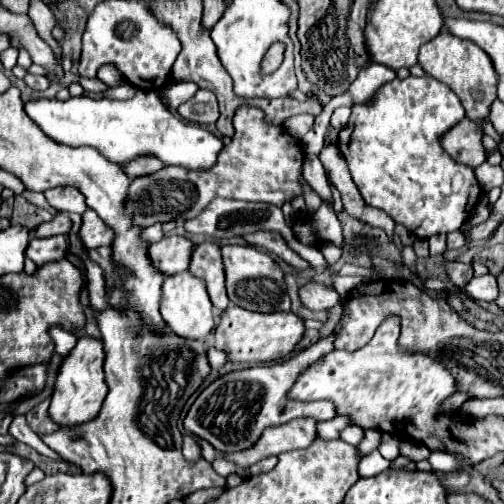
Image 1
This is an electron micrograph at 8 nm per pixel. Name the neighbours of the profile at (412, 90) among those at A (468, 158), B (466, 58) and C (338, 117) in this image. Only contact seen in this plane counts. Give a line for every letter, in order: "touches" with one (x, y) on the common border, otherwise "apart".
A: touches (447, 153)
B: touches (451, 90)
C: touches (348, 119)

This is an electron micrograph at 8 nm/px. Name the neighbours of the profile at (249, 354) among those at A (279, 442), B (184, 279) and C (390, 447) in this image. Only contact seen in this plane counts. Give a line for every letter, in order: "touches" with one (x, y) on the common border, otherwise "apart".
A: apart
B: touches (215, 323)
C: apart

